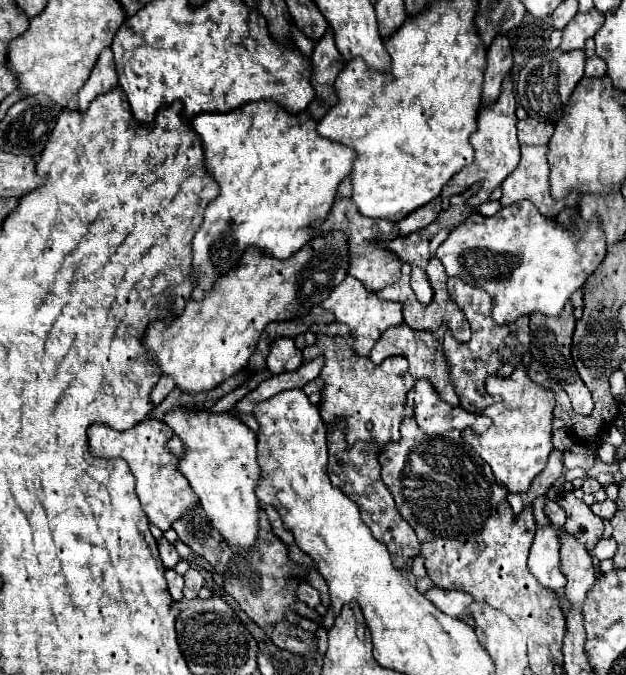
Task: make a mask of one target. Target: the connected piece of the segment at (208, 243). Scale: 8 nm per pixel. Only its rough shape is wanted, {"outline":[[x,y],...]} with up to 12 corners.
{"outline":[[273,101],[191,119],[219,185],[195,301],[311,239],[355,151]]}

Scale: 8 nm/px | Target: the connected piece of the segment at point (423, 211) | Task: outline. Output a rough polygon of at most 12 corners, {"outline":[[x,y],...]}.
{"outline":[[439,197],[397,223],[401,235],[427,227],[439,215]]}

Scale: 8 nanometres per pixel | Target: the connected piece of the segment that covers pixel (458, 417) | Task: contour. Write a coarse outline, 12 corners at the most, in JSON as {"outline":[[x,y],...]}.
{"outline":[[427,379],[407,393],[417,425],[427,435],[471,427],[491,421],[441,401]]}

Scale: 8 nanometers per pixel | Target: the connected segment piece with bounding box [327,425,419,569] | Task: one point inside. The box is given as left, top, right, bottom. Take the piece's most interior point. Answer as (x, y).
(357, 474)

